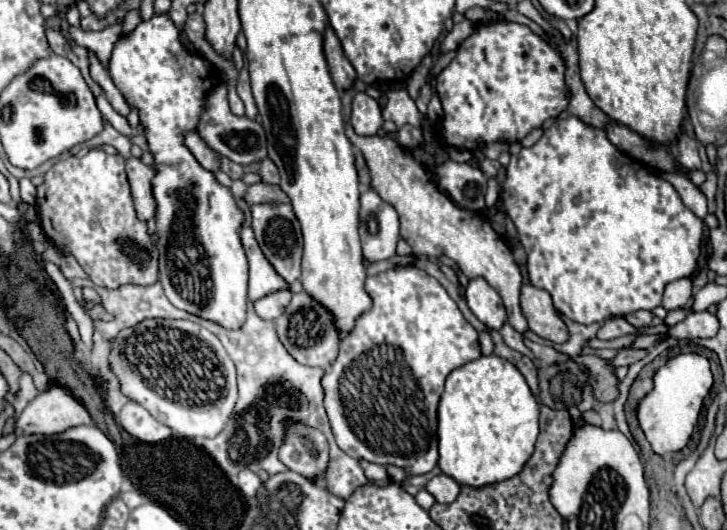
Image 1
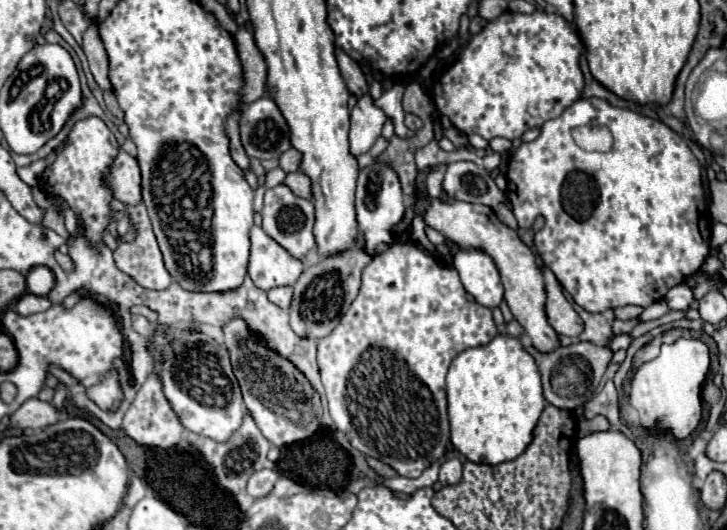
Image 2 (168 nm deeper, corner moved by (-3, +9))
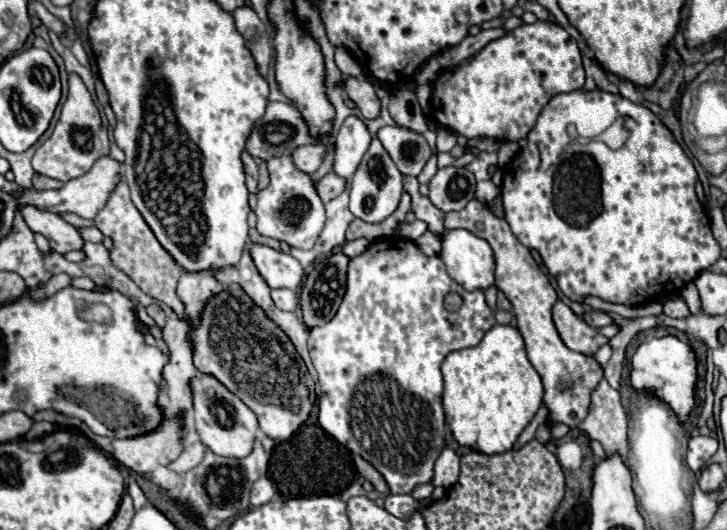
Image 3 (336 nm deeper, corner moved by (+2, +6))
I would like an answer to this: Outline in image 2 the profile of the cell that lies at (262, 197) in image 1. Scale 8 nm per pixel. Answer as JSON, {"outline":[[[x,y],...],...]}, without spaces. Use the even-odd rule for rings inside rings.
{"outline":[[[298,171],[298,173],[288,173],[288,177],[284,179],[286,185],[290,185],[290,189],[304,199],[312,199],[312,181],[306,173]]]}

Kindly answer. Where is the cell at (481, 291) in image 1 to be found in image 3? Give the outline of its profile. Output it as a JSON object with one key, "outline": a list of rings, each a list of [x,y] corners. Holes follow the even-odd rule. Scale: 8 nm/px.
{"outline":[[[445,230],[441,260],[447,266],[449,276],[461,284],[467,292],[477,288],[487,290],[493,286],[493,252],[489,244],[467,230]]]}

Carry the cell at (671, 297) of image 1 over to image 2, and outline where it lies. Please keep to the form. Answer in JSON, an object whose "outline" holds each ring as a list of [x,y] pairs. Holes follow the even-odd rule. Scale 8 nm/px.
{"outline":[[[682,283],[682,285],[676,285],[674,289],[670,289],[670,293],[666,293],[666,303],[668,303],[668,307],[672,309],[672,311],[688,311],[688,307],[690,307],[690,303],[694,301],[694,295],[692,295],[692,291]]]}

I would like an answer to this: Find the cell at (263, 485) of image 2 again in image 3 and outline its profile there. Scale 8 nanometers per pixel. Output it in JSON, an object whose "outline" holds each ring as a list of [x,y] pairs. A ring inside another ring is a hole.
{"outline":[[[263,476],[263,478],[257,480],[257,482],[253,484],[253,488],[251,488],[251,506],[263,506],[263,504],[267,504],[273,496],[275,496],[275,486],[273,486],[273,482],[271,482],[267,476]]]}

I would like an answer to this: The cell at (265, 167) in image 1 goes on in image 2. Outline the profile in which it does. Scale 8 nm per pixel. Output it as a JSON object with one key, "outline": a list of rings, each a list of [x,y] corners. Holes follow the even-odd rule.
{"outline":[[[288,149],[288,151],[282,153],[282,157],[280,157],[280,167],[282,167],[286,173],[298,171],[298,169],[300,169],[300,163],[302,163],[302,153],[296,151],[296,149]]]}

